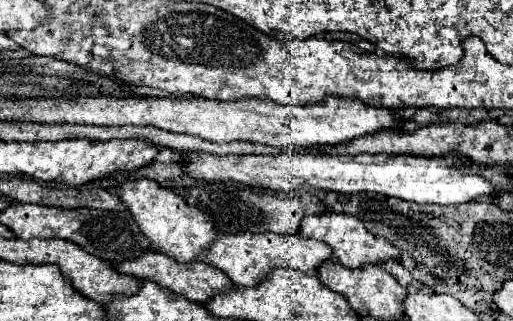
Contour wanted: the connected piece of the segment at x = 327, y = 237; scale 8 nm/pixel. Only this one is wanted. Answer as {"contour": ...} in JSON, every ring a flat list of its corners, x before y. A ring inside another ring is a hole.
{"contour":[[326,213,326,215,320,215,320,217,308,215,302,221,300,235,328,243,334,249,334,259,340,261,348,269,360,269,364,265,378,265,378,263,384,263,384,261,398,261,400,259,398,247,394,247,384,237,372,235,364,227,364,223,356,217,352,217,352,215,336,215,336,213]]}

